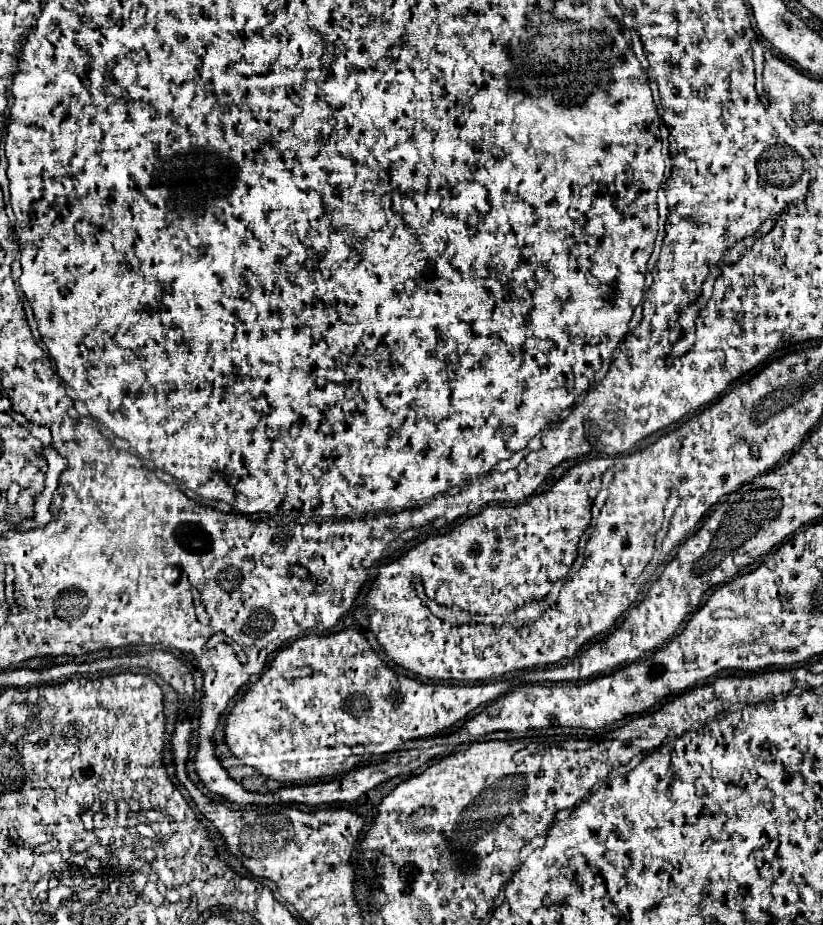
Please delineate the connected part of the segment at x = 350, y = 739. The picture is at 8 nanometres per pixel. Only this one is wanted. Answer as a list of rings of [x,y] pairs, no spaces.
[[[355,628],[335,634],[307,634],[283,648],[247,694],[235,704],[227,718],[225,742],[233,756],[277,782],[305,782],[351,772],[371,760],[383,758],[401,742],[435,736],[461,724],[477,706],[507,693],[513,680],[465,686],[465,684],[425,684],[407,676],[397,676]]]

